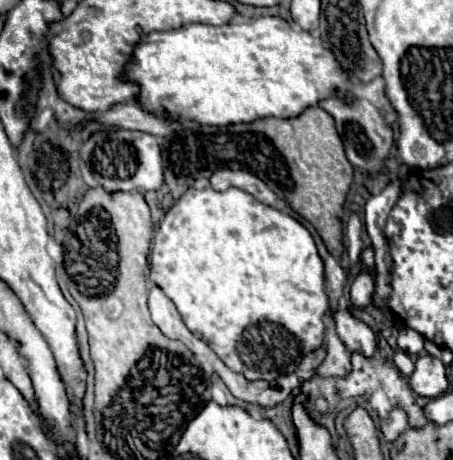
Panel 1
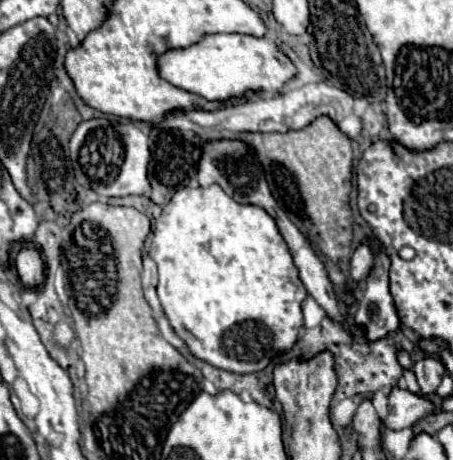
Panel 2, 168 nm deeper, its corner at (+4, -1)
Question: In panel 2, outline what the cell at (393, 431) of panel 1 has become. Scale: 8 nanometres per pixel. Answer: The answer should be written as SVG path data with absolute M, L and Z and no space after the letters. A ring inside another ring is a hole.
M395 386L389 394L389 416L385 418L385 426L391 430L411 428L423 416L429 416L433 412L437 412L437 408L431 400Z

